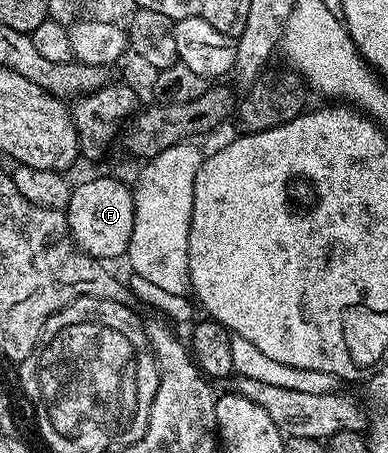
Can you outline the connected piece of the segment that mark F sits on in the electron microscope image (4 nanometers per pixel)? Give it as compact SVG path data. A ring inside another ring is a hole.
M87 179L72 190L65 214L71 238L79 250L100 261L126 256L135 221L135 196L128 184L126 187L119 179Z

